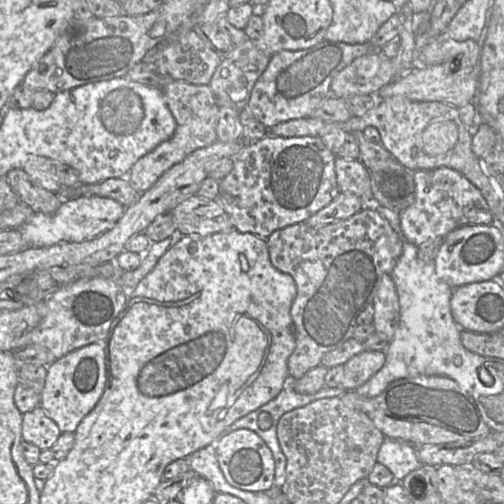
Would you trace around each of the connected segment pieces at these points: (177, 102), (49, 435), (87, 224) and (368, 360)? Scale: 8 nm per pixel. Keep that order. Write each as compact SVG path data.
M174 80L161 89L165 102L176 121L173 136L142 156L130 169L126 178L139 193L148 191L172 166L189 154L217 141L219 103L209 85L196 85Z
M40 407L23 414L22 439L37 446L41 451L51 449L61 431L57 424Z
M100 196L64 198L52 214L34 212L27 222L16 228L28 247L48 247L59 242L83 242L109 231L122 217L125 208L119 202Z
M362 351L344 364L344 377L341 387L355 390L367 382L384 365L385 351Z

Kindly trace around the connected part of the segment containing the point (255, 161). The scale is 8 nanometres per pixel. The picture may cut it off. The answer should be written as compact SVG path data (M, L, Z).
M271 134L246 143L233 158L233 169L219 181L217 201L231 217L233 229L267 239L271 233L287 226L305 222L327 206L340 192L336 179L336 156L320 136L281 137Z

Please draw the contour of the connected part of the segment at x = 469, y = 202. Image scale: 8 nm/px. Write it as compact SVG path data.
M449 167L413 172L415 200L399 212L405 238L419 246L433 239L443 239L458 227L471 224L492 224L494 216L481 191L464 175Z

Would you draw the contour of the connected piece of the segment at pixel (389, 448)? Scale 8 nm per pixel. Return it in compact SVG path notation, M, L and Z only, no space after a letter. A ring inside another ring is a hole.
M385 438L377 454L377 463L392 472L395 482L401 482L407 474L421 466L415 448L408 442Z

